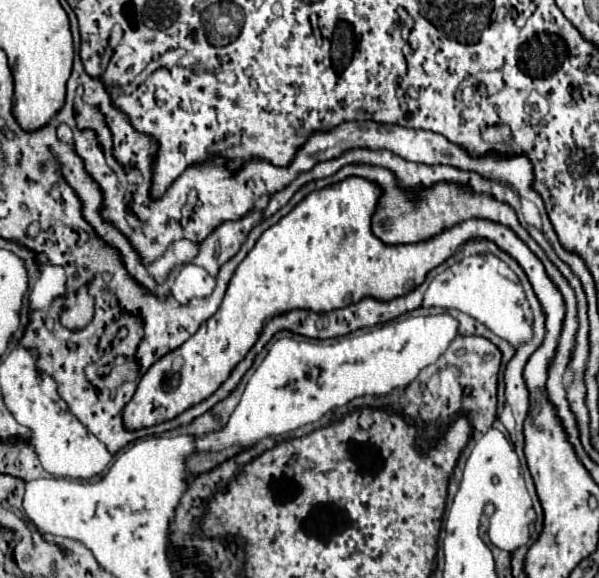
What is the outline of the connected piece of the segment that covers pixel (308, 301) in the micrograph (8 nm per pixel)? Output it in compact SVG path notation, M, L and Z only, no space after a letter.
M346 177L344 181L338 181L330 187L312 191L286 217L266 229L256 241L254 249L234 271L220 309L208 321L204 321L182 347L158 359L144 373L132 401L124 407L124 425L128 429L142 429L154 423L170 421L188 407L210 397L228 379L234 365L242 361L250 347L256 343L266 319L294 307L324 313L346 307L354 301L358 303L364 297L376 299L376 281L372 281L368 271L364 271L364 263L368 263L368 243L372 243L372 239L378 239L372 233L372 215L378 207L380 197L382 189L378 183L364 177Z

